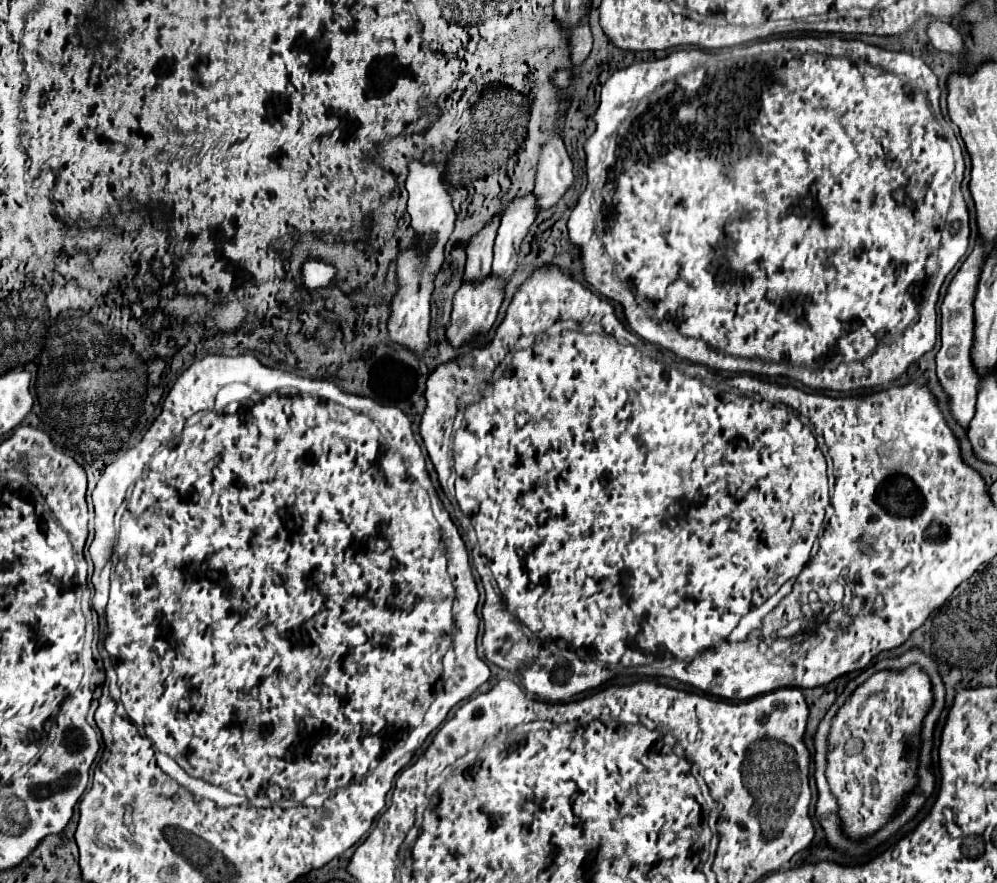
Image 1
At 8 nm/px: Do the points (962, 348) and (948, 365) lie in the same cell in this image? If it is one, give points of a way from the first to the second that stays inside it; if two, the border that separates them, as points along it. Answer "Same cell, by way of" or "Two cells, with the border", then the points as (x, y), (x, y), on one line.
Same cell, by way of (954, 362)

